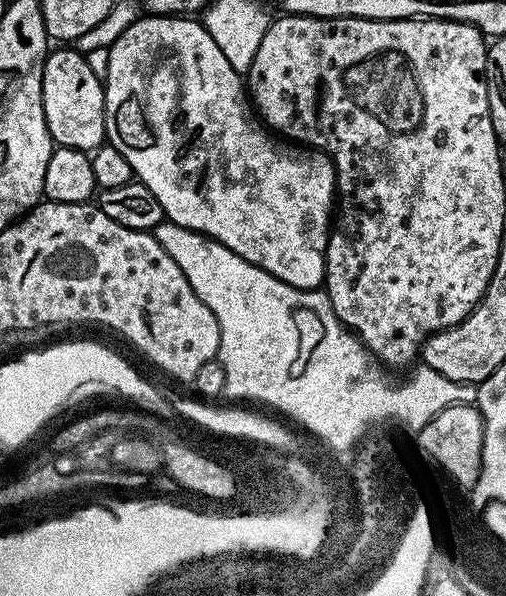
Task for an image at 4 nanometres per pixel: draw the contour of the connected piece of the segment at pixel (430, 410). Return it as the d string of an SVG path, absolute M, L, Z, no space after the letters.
M163 222L153 229L152 234L164 246L176 266L184 270L192 290L196 290L204 306L208 306L218 320L220 346L217 359L224 366L227 397L235 396L238 402L263 400L266 406L282 404L282 408L290 408L294 416L306 420L306 425L313 428L316 435L326 436L326 440L332 442L345 442L350 429L370 426L374 418L389 416L405 418L413 425L419 422L426 424L448 406L474 404L477 401L475 385L452 382L452 378L444 378L444 374L436 374L436 370L425 366L415 367L415 372L403 384L393 384L381 367L374 368L375 361L368 358L368 351L358 337L349 328L342 327L325 291L288 286L252 262L240 258L218 241L179 224Z

